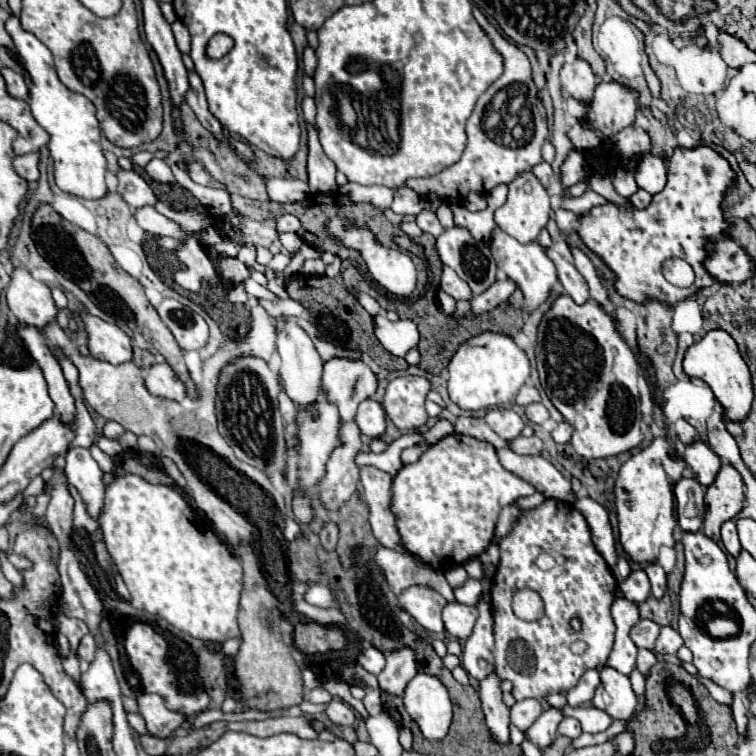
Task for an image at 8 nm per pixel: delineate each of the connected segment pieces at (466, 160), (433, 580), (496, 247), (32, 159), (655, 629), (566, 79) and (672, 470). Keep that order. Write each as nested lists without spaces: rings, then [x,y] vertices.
[[[475,7],[473,9],[475,19],[483,27],[483,31],[491,37],[495,49],[503,53],[505,59],[505,71],[503,75],[477,99],[477,105],[473,109],[473,115],[467,121],[467,149],[463,157],[443,169],[435,177],[425,179],[409,179],[405,185],[415,189],[421,197],[427,193],[435,193],[439,199],[463,199],[469,191],[477,191],[481,195],[487,195],[493,187],[501,183],[513,181],[521,171],[533,169],[537,163],[541,163],[541,145],[549,135],[547,129],[547,115],[543,103],[537,99],[537,89],[531,79],[531,63],[527,55],[509,39],[505,39],[491,23],[487,23],[487,17]]]
[[[379,547],[377,555],[375,555],[377,565],[381,565],[393,593],[401,593],[413,585],[425,585],[431,587],[435,591],[439,591],[447,601],[453,601],[453,589],[447,583],[443,571],[427,567],[425,563],[413,559],[407,553],[399,553],[393,549],[385,549]]]
[[[499,227],[493,229],[493,235],[491,235],[491,253],[497,261],[497,267],[509,277],[513,279],[515,283],[519,283],[519,287],[523,289],[523,295],[525,295],[525,309],[527,311],[533,311],[537,309],[537,305],[541,305],[551,287],[555,285],[557,281],[557,271],[555,271],[555,265],[551,263],[551,259],[547,257],[545,253],[545,247],[541,247],[537,241],[531,241],[527,245],[521,245],[517,239],[513,239],[511,235],[507,235],[505,231],[499,231]]]
[[[27,153],[27,155],[19,155],[15,157],[13,165],[15,165],[15,171],[25,177],[31,187],[37,185],[39,181],[39,161],[41,161],[41,155],[39,153]]]
[[[639,619],[639,623],[635,623],[635,627],[631,629],[631,639],[633,639],[633,643],[637,647],[653,649],[659,631],[661,631],[661,627],[655,621],[651,621],[651,619]]]
[[[581,57],[563,63],[561,83],[577,101],[591,101],[593,89],[597,85],[591,65]]]
[[[667,435],[655,437],[647,449],[633,455],[621,467],[615,483],[621,545],[629,553],[629,557],[641,565],[657,561],[661,545],[675,545],[673,529],[677,527],[677,519],[673,485],[683,475],[683,467],[687,467],[687,463],[685,459],[671,459],[671,447],[679,447],[679,441]]]

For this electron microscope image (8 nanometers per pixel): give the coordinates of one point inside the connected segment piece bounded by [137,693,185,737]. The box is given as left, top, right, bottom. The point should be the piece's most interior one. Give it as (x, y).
(160, 721)

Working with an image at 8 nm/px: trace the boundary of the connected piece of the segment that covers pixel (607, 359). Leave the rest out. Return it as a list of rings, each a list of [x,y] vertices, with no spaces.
[[[559,295],[551,309],[547,311],[547,315],[541,319],[539,329],[537,329],[537,369],[539,369],[539,377],[541,377],[541,385],[545,389],[545,393],[549,395],[551,403],[559,409],[559,413],[565,417],[565,421],[569,421],[573,425],[573,437],[571,437],[571,445],[573,449],[585,457],[585,459],[601,459],[601,457],[611,457],[611,455],[619,455],[625,451],[631,451],[633,447],[637,447],[643,441],[643,433],[641,433],[641,409],[639,409],[639,363],[633,357],[629,345],[621,339],[621,335],[617,333],[615,321],[595,303],[595,301],[587,301],[583,305],[577,305],[569,295]]]

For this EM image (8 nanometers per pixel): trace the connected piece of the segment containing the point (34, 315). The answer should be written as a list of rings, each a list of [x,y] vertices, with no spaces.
[[[15,267],[5,297],[9,309],[22,326],[31,325],[39,327],[39,331],[45,331],[47,325],[51,325],[59,315],[59,309],[51,297],[51,289],[33,279],[31,273],[21,267]]]

